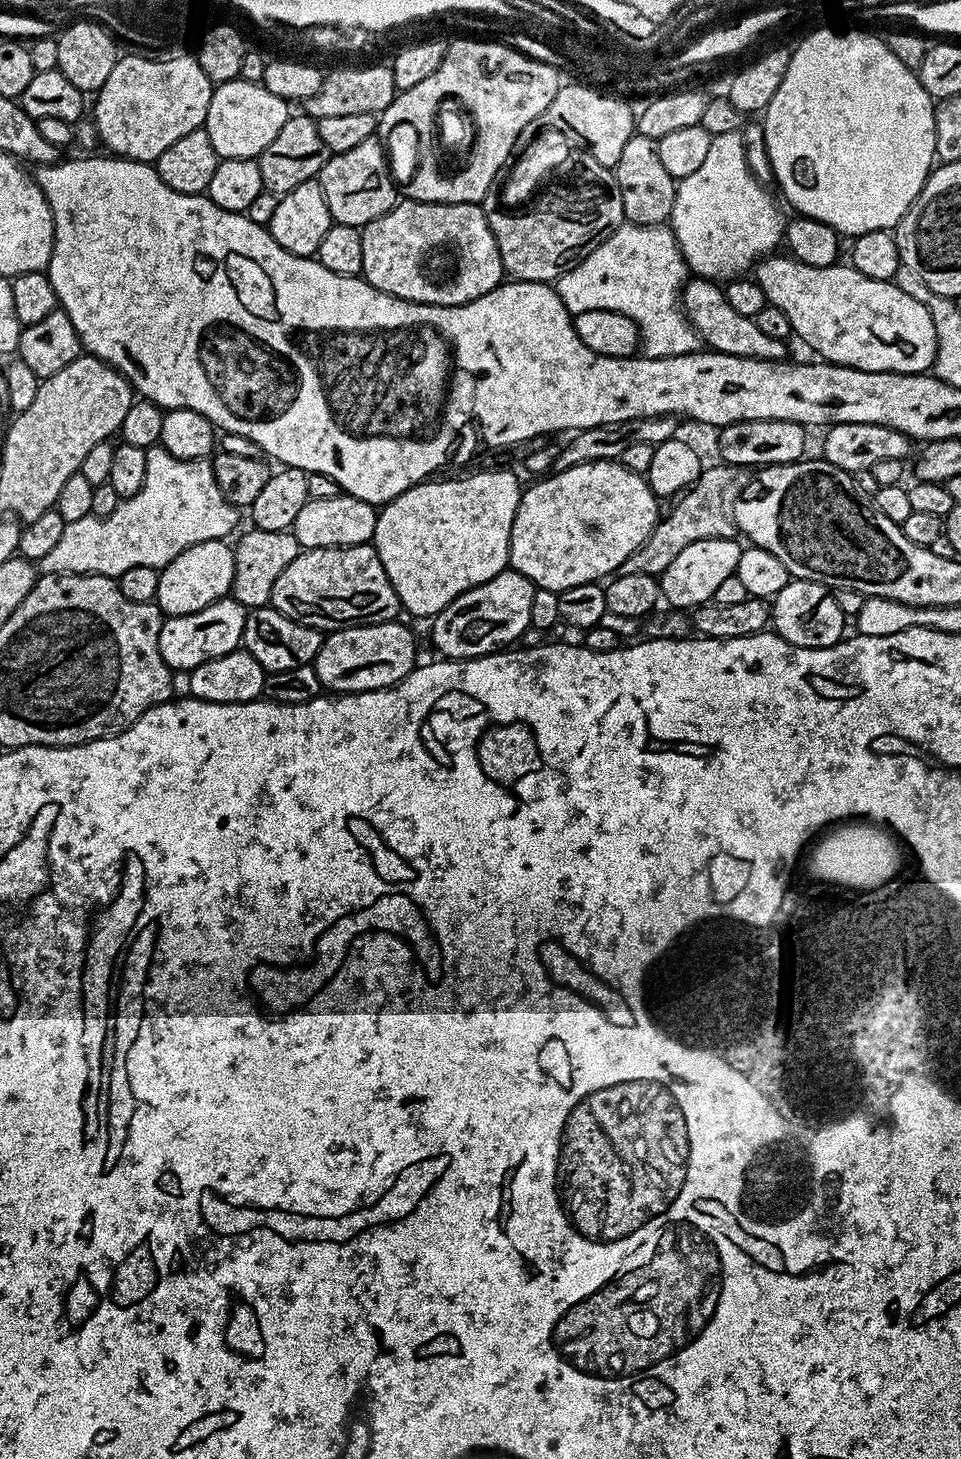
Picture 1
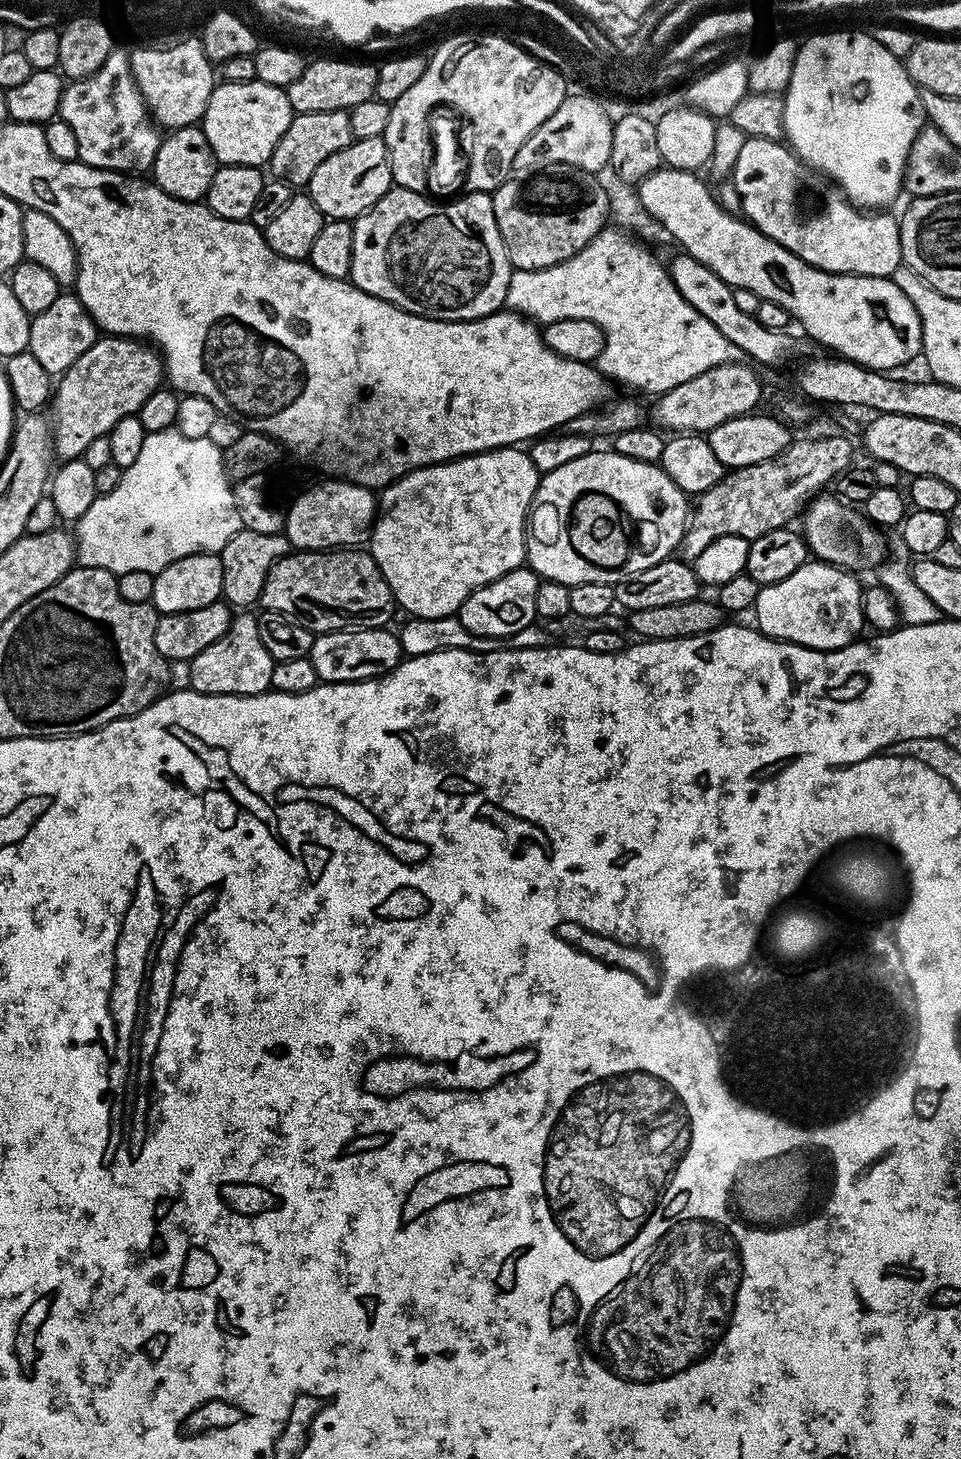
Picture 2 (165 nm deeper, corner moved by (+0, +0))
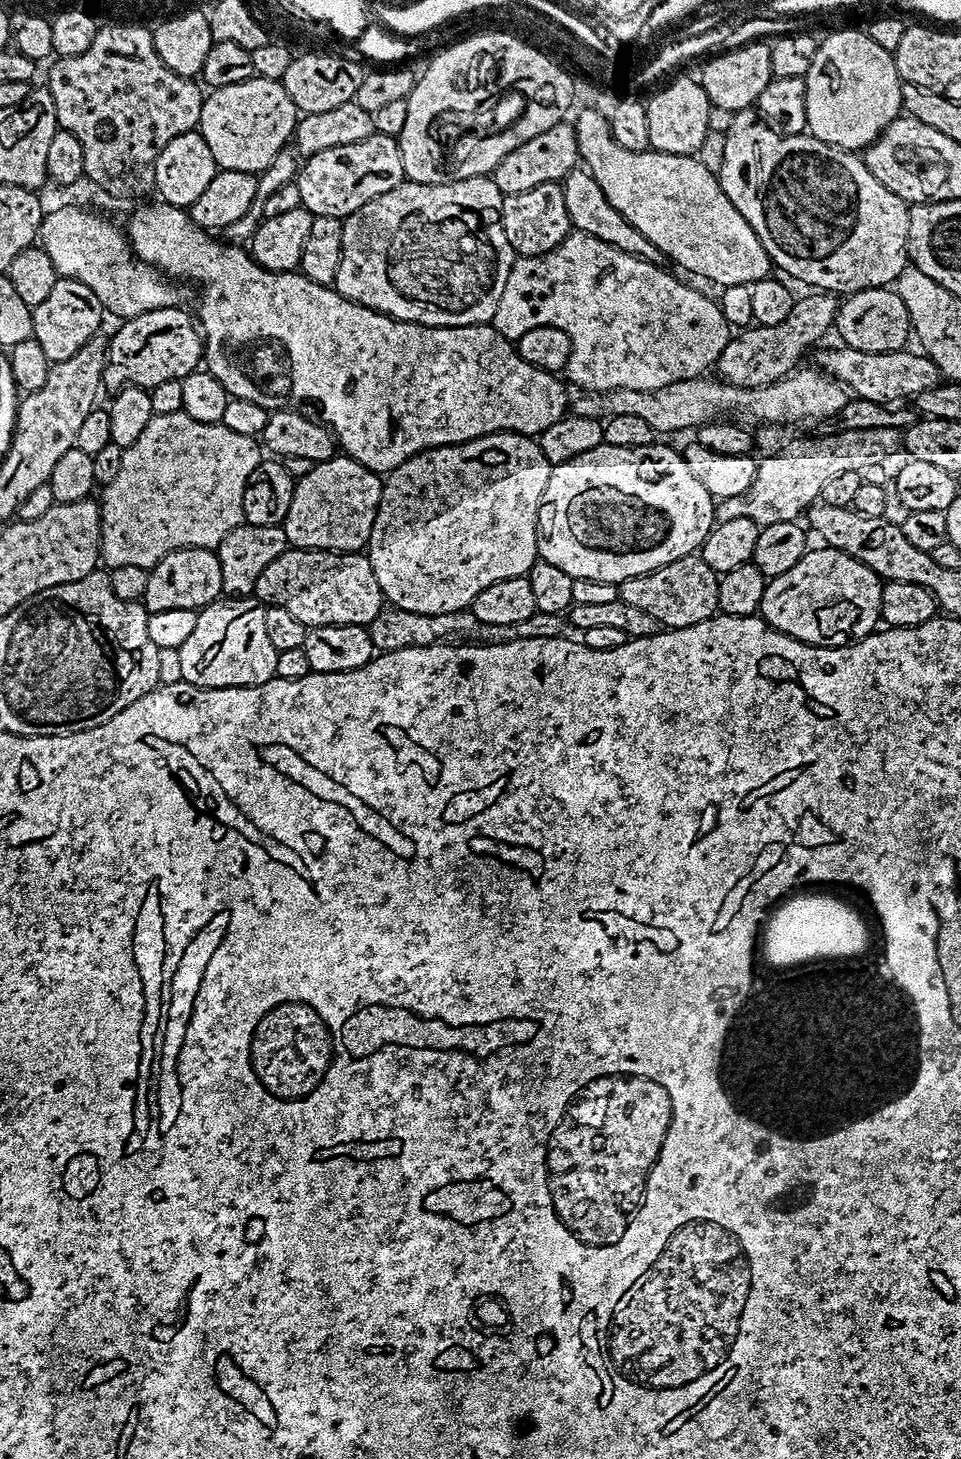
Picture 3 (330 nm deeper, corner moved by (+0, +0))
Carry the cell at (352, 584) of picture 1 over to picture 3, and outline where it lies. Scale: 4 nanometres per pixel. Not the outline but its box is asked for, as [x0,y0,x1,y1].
[255,547,385,628]

